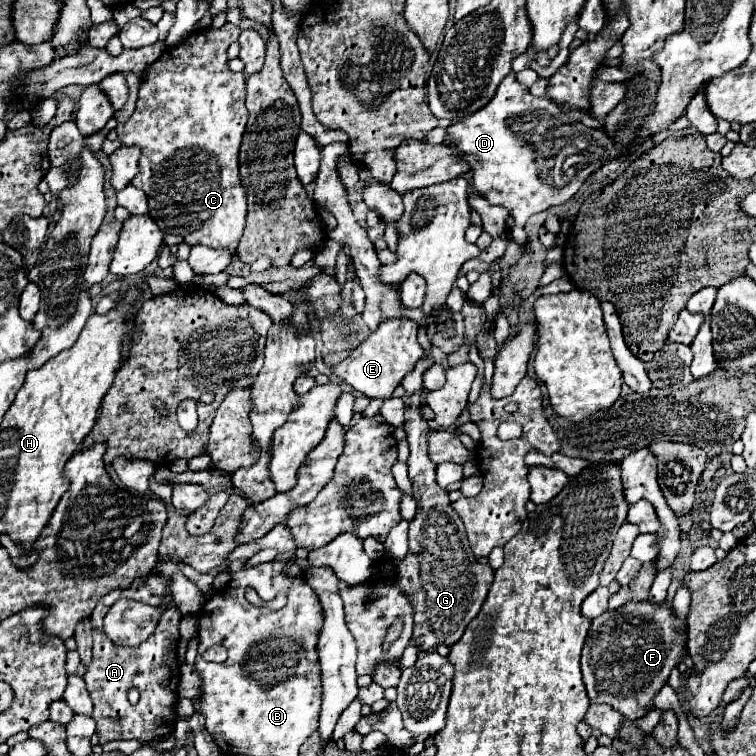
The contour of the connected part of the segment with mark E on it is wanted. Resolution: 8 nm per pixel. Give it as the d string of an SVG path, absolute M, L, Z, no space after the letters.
M392 318L380 324L376 332L368 336L356 350L350 352L350 356L334 366L334 374L344 380L348 386L352 386L356 392L368 396L368 398L390 398L396 386L402 384L404 376L414 370L414 364L422 358L424 350L416 340L418 324L408 318Z

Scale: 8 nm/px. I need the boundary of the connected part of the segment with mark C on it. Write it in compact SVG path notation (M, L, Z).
M224 24L218 30L200 30L200 32L192 32L186 40L182 40L176 46L168 46L162 56L144 70L142 76L142 86L140 86L140 94L138 94L138 102L136 102L136 110L130 116L130 120L126 124L118 124L116 132L118 132L118 140L120 142L128 142L128 144L136 144L142 150L142 156L138 160L138 174L132 180L132 186L140 188L146 192L148 196L148 206L150 206L150 216L154 218L154 222L160 226L162 234L164 234L164 244L166 246L174 246L174 242L178 242L178 236L188 242L190 246L196 244L204 244L210 248L232 248L236 250L240 238L242 238L242 230L246 224L246 194L244 188L240 184L240 172L238 172L238 152L240 152L240 142L242 142L242 132L246 128L246 120L248 120L248 110L244 106L244 98L246 98L246 76L244 74L234 74L228 68L228 46L238 40L240 36L240 28L234 24Z

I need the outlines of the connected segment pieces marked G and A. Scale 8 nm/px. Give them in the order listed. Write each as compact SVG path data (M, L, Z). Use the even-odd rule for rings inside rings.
M424 388L410 396L406 408L406 422L404 422L404 430L410 446L410 456L406 464L414 488L414 498L418 504L418 514L410 522L408 554L396 566L396 584L414 610L412 642L416 644L418 650L428 652L438 644L452 646L460 640L470 620L482 608L482 602L494 580L494 570L488 564L482 566L478 564L474 552L470 550L460 516L450 506L448 493L436 482L437 465L428 456L427 436L430 434L430 426L420 412L424 404L422 394Z
M150 574L142 580L136 580L128 590L112 590L108 592L94 608L92 612L92 626L94 626L94 656L92 662L86 666L84 680L88 684L90 698L94 702L92 718L96 720L96 734L100 738L100 744L104 746L110 740L138 740L138 742L150 742L156 738L170 736L176 726L176 704L178 704L178 682L180 682L180 666L176 660L176 646L180 640L180 610L174 604L168 604L168 608L162 612L158 626L154 634L144 640L142 644L134 648L116 646L104 632L102 632L102 620L108 612L108 606L118 598L128 598L136 602L146 602L152 606L160 606L162 598L166 596L168 580L160 574ZM138 688L140 702L132 706L128 702L128 690Z

